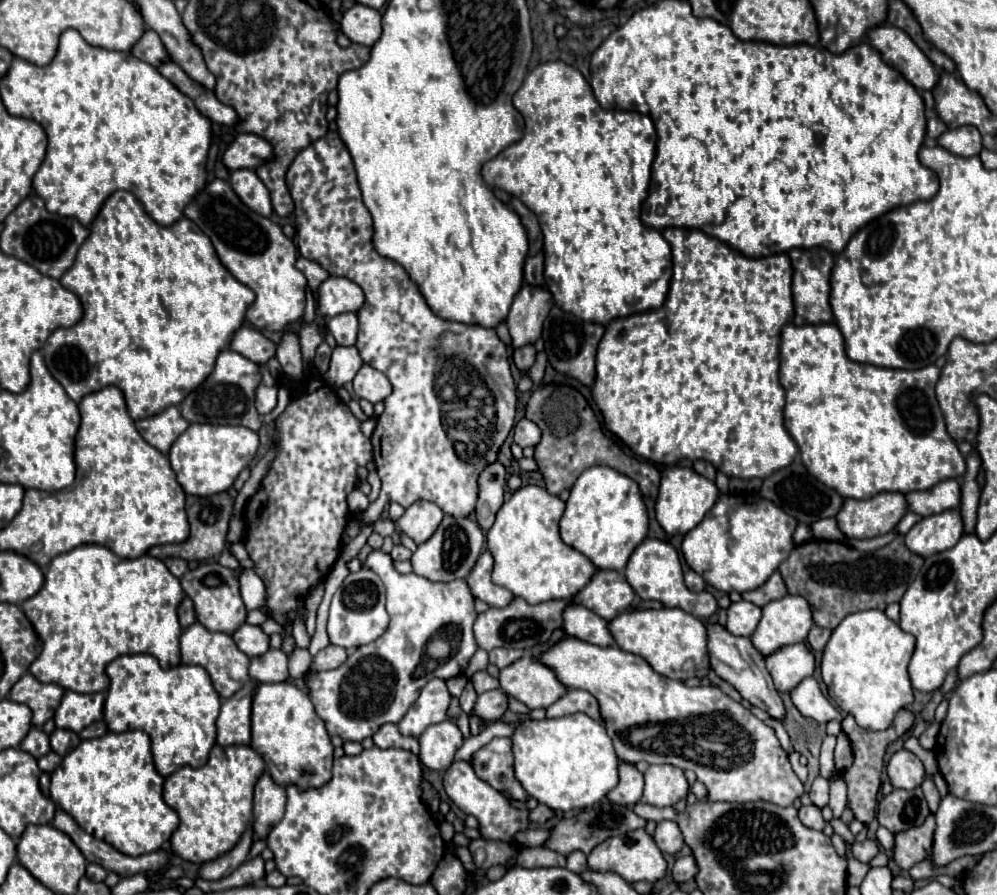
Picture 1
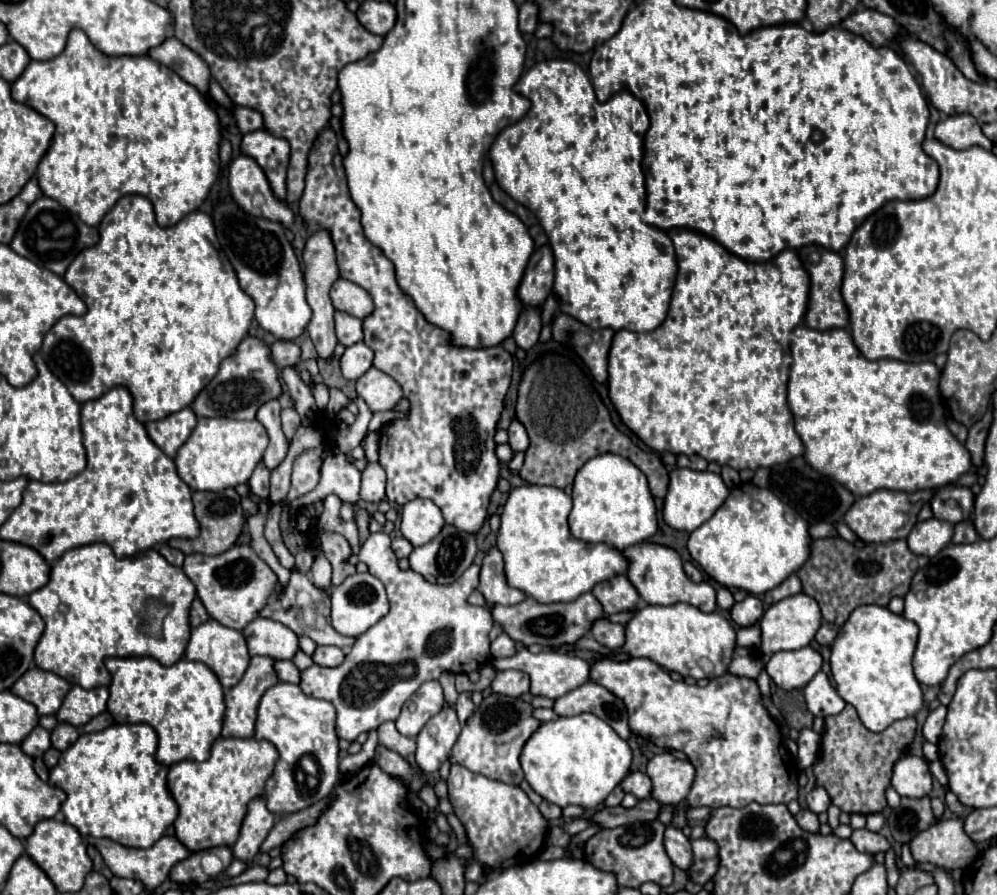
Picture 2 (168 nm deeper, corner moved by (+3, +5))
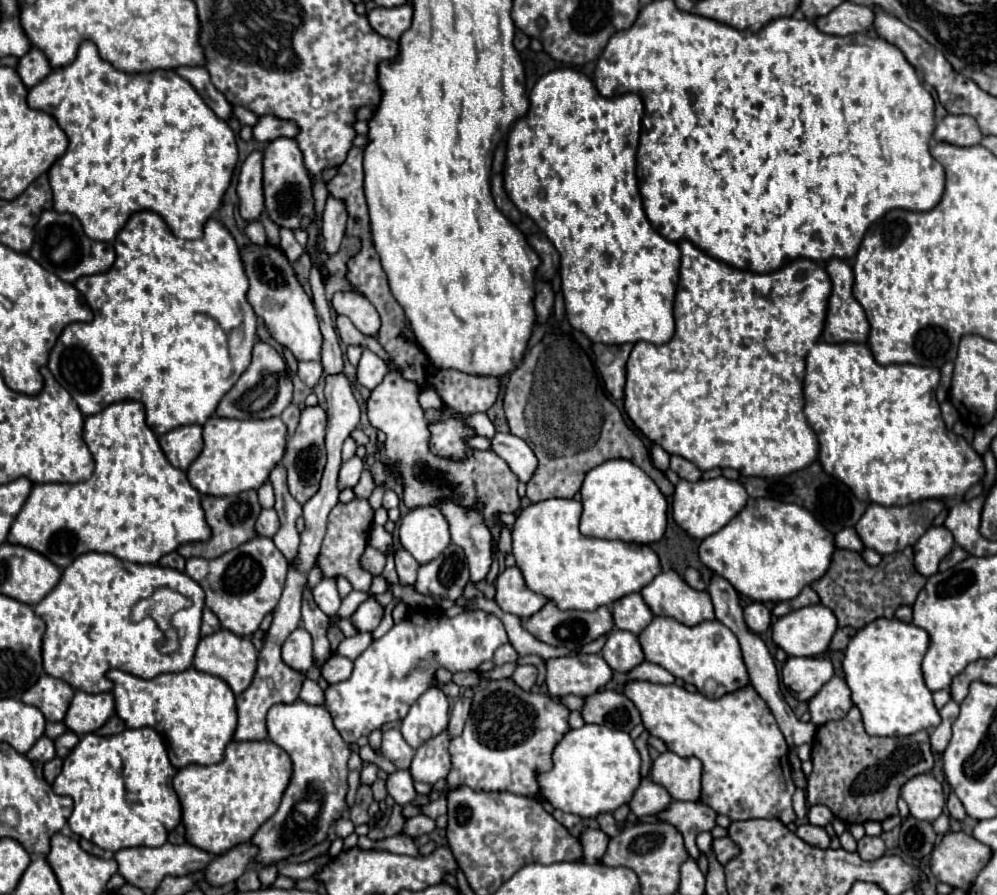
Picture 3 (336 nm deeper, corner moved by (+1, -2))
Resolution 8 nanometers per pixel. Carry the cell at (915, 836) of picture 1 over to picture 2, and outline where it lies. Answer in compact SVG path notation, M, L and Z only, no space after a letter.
M940 819L910 841L912 857L918 863L932 863L944 869L964 869L970 865L978 847L964 835L962 819Z

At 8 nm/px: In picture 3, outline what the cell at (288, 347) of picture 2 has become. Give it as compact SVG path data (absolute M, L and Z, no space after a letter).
M304 360L298 362L298 378L306 386L314 388L318 384L320 376L322 376L322 364L320 362L304 362Z

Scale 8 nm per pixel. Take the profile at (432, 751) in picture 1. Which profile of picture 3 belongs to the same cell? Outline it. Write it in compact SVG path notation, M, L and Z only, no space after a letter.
M448 730L426 740L416 750L416 756L412 760L412 766L410 766L412 778L416 782L428 782L428 784L434 784L440 778L446 778L448 770L450 770L448 746L450 746Z

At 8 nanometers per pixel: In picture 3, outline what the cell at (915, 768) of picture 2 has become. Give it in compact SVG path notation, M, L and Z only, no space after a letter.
M918 774L910 778L902 788L900 796L910 808L910 814L918 820L936 820L944 812L946 796L942 784L932 774Z

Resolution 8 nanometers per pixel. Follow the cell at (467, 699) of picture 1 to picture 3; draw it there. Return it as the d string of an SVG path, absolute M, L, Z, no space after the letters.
M462 696L462 698L456 700L454 710L452 710L452 716L450 716L450 724L448 724L450 736L458 736L458 734L462 734L464 722L468 720L468 714L470 714L470 698Z

